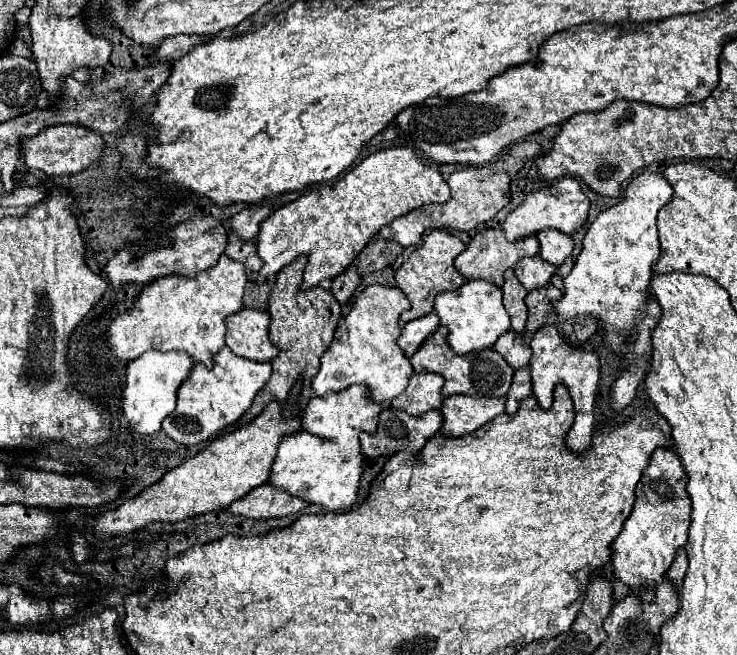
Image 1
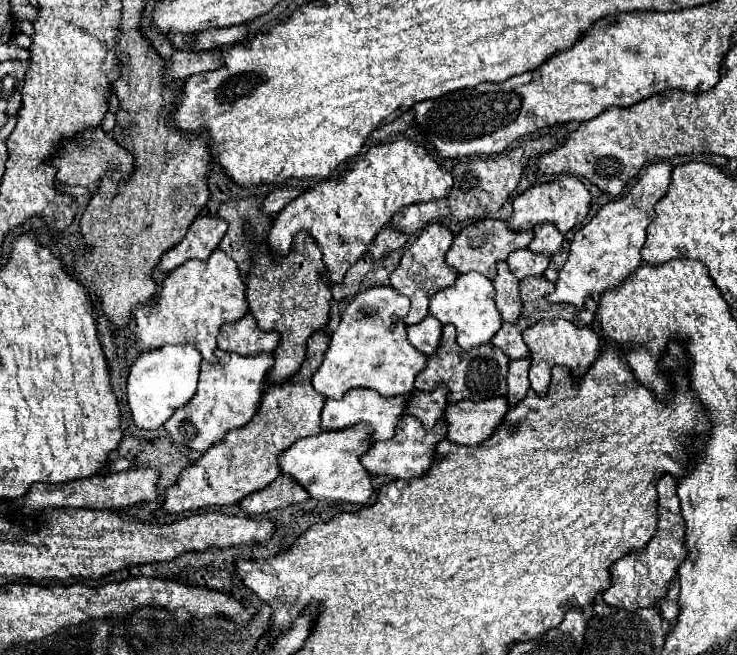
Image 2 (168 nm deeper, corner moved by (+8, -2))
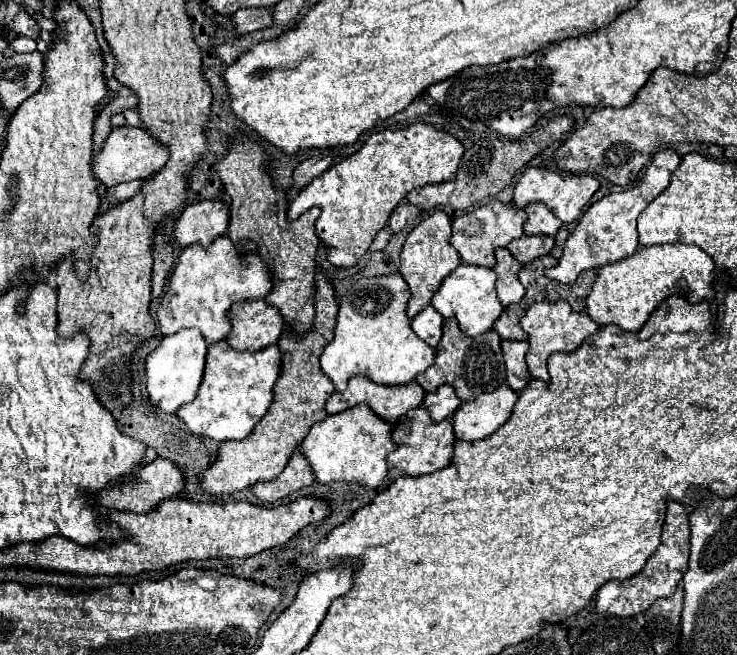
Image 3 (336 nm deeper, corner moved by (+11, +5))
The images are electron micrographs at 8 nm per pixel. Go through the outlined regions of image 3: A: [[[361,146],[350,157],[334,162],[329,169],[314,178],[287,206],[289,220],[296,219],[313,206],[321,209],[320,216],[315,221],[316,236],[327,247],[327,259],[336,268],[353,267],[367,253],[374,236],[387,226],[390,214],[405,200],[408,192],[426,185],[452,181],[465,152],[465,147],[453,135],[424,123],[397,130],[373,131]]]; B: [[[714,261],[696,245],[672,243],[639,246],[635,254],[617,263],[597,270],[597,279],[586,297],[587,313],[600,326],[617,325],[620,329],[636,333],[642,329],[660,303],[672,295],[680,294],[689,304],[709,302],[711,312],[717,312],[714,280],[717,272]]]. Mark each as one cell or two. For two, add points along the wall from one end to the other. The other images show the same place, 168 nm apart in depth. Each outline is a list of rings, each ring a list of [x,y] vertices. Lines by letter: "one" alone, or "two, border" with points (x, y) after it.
A: one
B: one

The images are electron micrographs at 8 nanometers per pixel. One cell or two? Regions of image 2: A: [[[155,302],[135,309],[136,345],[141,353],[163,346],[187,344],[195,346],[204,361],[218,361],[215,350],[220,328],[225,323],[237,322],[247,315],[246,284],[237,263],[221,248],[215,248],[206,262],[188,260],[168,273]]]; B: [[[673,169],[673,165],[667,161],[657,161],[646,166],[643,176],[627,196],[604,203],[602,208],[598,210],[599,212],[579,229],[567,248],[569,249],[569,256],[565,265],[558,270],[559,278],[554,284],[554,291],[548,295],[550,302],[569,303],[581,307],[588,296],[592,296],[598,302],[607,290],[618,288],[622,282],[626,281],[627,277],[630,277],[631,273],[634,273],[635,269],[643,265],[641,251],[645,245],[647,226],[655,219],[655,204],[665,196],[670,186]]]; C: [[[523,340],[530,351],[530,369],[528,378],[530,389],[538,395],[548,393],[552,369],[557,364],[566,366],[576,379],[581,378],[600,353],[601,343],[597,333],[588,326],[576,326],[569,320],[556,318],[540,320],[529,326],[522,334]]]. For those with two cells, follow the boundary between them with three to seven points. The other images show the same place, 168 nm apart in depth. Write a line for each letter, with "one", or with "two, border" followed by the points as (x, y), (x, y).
A: one
B: one
C: one

